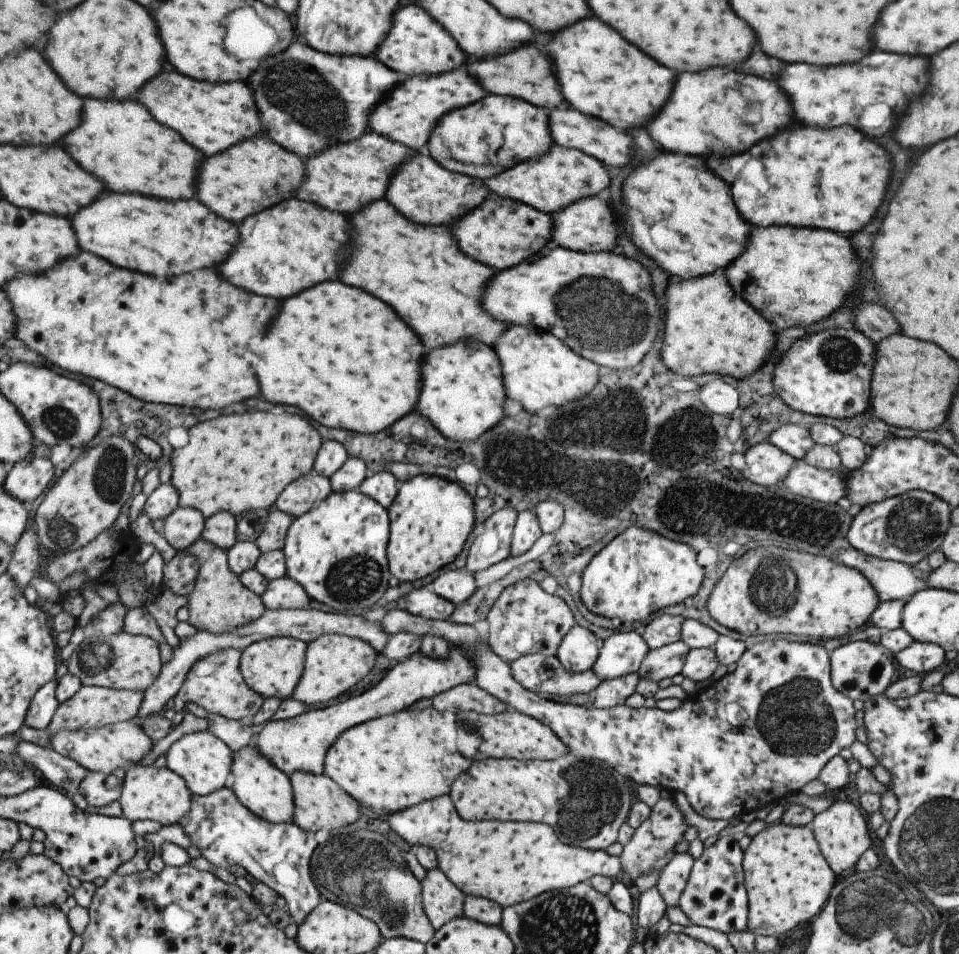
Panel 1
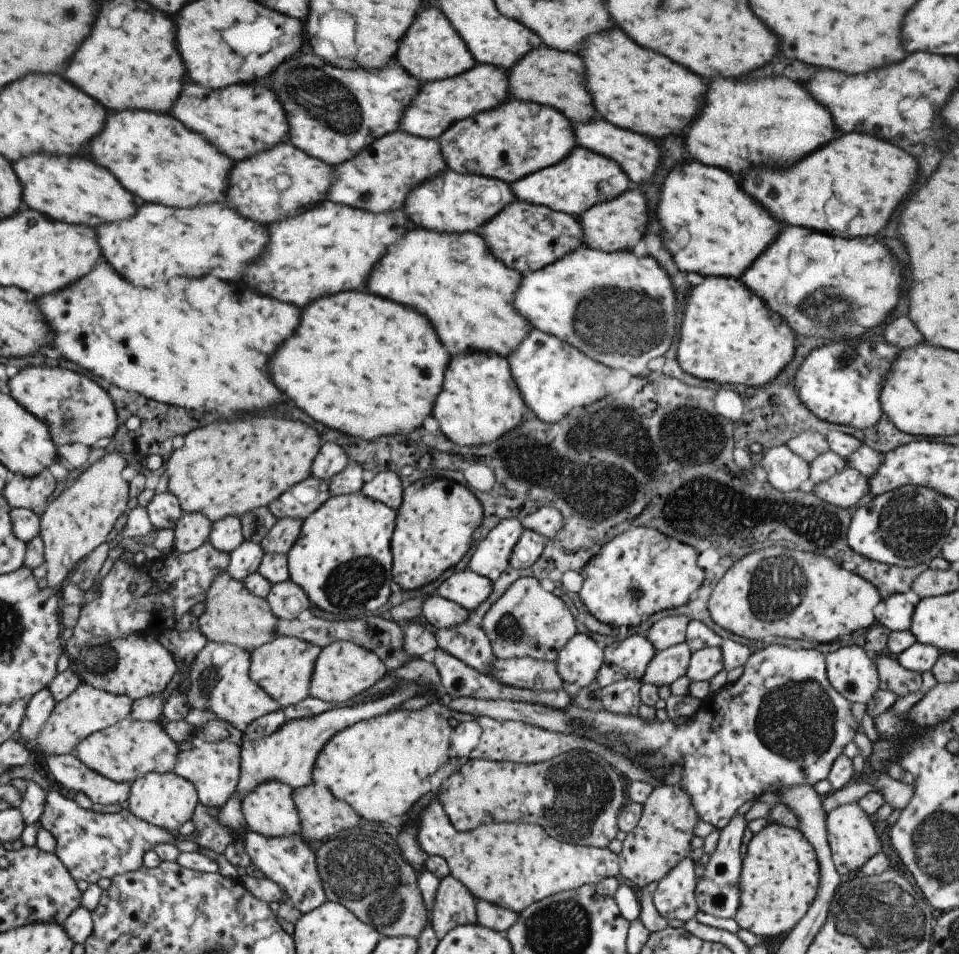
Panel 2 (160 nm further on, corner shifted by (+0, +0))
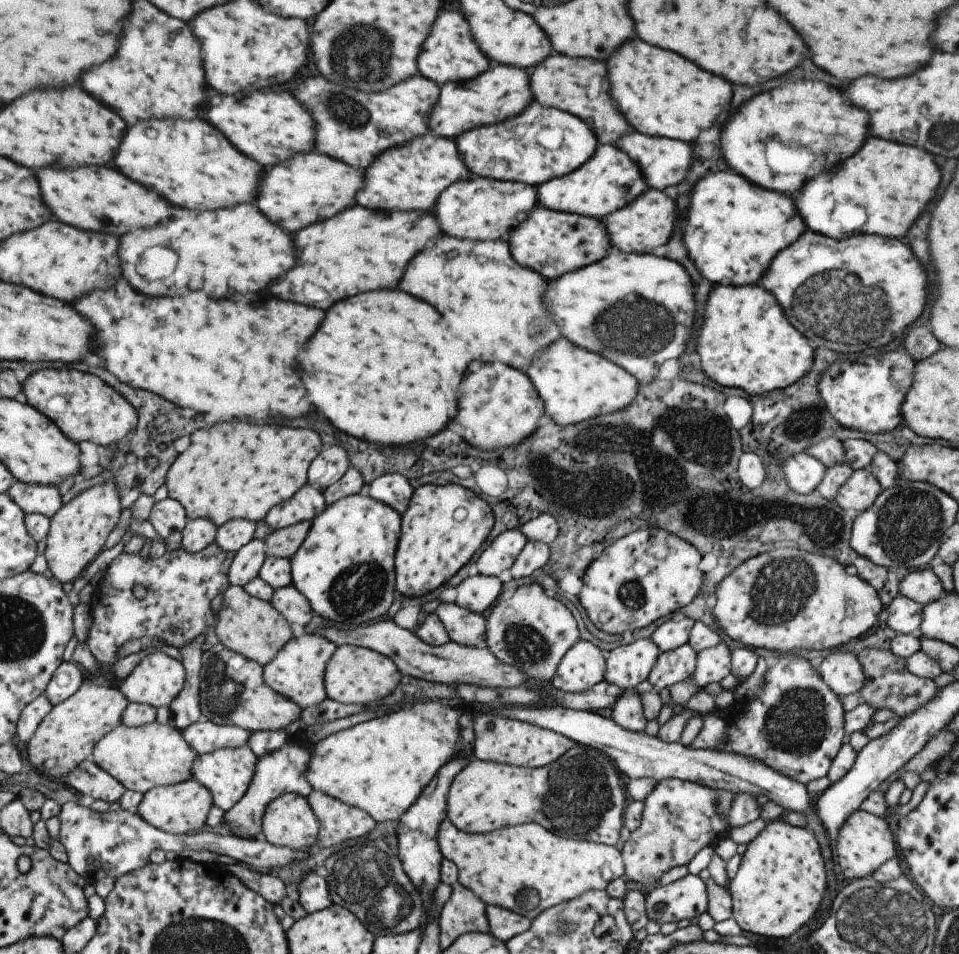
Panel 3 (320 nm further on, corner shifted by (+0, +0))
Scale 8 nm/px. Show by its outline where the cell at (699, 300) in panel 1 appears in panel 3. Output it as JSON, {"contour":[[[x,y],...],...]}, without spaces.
{"contour":[[[719,285],[708,296],[695,352],[701,372],[715,383],[760,397],[797,382],[813,362],[807,340],[785,320],[775,298],[756,285]]]}

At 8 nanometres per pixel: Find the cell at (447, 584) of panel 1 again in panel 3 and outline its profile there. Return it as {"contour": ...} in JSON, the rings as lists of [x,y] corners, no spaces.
{"contour":[[[477,574],[465,578],[455,586],[454,604],[480,615],[499,596],[501,584],[499,578],[486,575]]]}

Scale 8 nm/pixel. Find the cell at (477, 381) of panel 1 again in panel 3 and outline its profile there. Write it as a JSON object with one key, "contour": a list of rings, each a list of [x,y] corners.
{"contour":[[[471,362],[459,384],[459,410],[455,422],[463,426],[463,442],[481,450],[499,450],[515,446],[537,430],[543,404],[522,370],[509,368],[501,362]]]}

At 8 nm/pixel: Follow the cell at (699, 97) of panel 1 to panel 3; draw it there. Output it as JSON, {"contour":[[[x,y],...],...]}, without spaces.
{"contour":[[[789,82],[771,92],[753,96],[739,108],[721,130],[721,160],[757,186],[781,194],[795,194],[807,180],[823,172],[823,148],[831,154],[825,156],[825,164],[835,166],[851,158],[863,146],[869,129],[867,120],[865,110],[857,110],[845,98],[841,100],[841,94],[825,86],[825,82]]]}

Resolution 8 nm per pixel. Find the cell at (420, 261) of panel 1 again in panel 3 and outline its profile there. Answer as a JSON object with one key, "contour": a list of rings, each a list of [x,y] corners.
{"contour":[[[443,236],[431,248],[421,250],[407,264],[407,270],[403,270],[403,278],[399,282],[399,290],[425,300],[427,304],[435,306],[435,310],[439,310],[443,318],[447,318],[459,340],[467,344],[467,352],[473,352],[469,354],[471,358],[481,362],[499,360],[505,366],[513,366],[519,370],[527,368],[531,360],[539,354],[539,350],[545,350],[545,346],[561,337],[553,316],[541,306],[545,288],[545,279],[514,261],[505,240],[471,242],[469,239],[457,240],[449,236]]]}

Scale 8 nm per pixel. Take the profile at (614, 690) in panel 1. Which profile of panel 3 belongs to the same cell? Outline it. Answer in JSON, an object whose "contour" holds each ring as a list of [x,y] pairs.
{"contour":[[[635,688],[623,689],[623,694],[611,706],[611,719],[620,728],[631,732],[642,732],[646,727],[640,704],[640,696]]]}

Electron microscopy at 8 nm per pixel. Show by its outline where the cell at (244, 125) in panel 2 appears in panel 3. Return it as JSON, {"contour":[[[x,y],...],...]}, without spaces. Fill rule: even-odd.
{"contour":[[[251,90],[251,94],[213,94],[211,110],[205,110],[207,122],[215,126],[223,136],[247,158],[255,160],[261,166],[271,166],[286,161],[297,153],[308,153],[314,148],[315,132],[313,120],[309,113],[295,98],[287,92],[261,92]],[[245,100],[245,102],[243,102]]]}

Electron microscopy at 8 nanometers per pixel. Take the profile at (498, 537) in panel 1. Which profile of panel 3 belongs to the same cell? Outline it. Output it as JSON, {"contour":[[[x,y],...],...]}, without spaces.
{"contour":[[[517,528],[497,534],[474,558],[478,575],[497,577],[511,567],[525,544],[525,536]]]}

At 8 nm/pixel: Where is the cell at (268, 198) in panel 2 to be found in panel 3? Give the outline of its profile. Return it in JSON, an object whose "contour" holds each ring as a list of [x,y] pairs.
{"contour":[[[309,151],[297,153],[289,160],[275,163],[259,182],[257,208],[287,232],[297,232],[313,222],[335,216],[353,204],[355,192],[363,186],[363,170],[351,168],[343,161]]]}

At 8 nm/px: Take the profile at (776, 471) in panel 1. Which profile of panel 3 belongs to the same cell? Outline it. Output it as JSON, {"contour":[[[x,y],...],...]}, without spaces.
{"contour":[[[799,452],[783,462],[783,474],[789,488],[797,494],[814,494],[815,486],[825,474],[825,466],[805,452]]]}

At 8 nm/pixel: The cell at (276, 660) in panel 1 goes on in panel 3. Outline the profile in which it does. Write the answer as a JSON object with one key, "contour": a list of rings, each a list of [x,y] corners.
{"contour":[[[303,634],[299,638],[289,638],[283,648],[265,666],[261,666],[263,684],[301,709],[319,704],[321,700],[326,699],[323,692],[323,672],[335,648],[337,646],[333,642],[327,642],[319,634]]]}

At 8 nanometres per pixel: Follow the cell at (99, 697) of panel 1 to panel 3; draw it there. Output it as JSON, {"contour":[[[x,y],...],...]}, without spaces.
{"contour":[[[95,682],[83,684],[74,696],[54,706],[51,714],[41,722],[35,737],[26,744],[34,769],[54,779],[65,779],[81,762],[92,759],[97,742],[122,722],[122,714],[129,704],[116,687],[99,686]]]}

